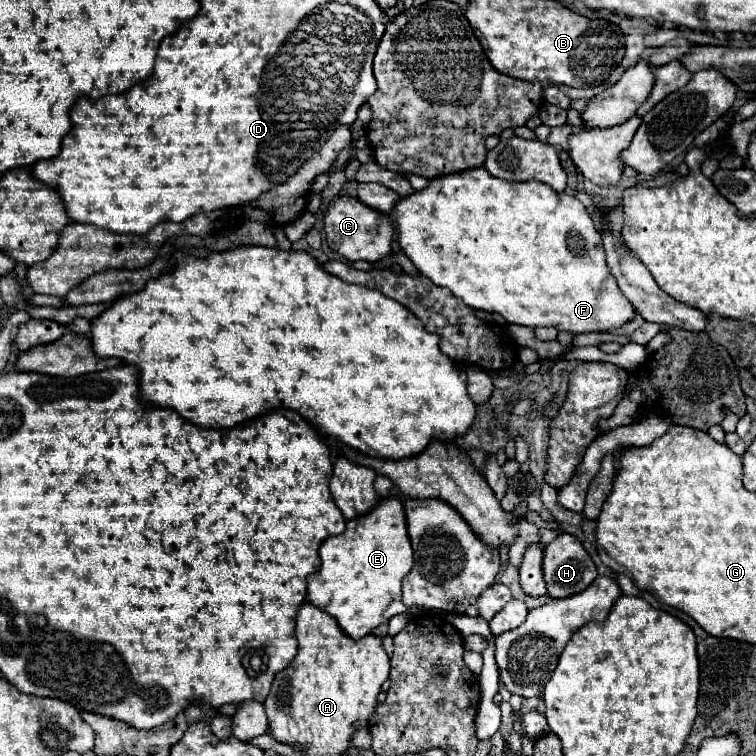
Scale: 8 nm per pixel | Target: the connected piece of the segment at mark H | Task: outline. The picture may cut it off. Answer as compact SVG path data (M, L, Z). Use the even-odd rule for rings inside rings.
M561 533L543 551L543 577L547 595L563 599L587 589L595 581L597 569L577 537Z

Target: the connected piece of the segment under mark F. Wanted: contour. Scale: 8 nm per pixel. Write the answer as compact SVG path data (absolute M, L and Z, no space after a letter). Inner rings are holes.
M477 167L477 169L469 169L465 173L453 173L449 177L437 177L433 181L429 181L427 189L415 191L413 195L403 197L389 217L399 225L399 245L405 251L405 255L413 261L413 265L419 269L419 273L429 277L435 285L447 287L455 297L463 299L465 305L469 305L477 311L499 313L499 315L505 317L507 323L525 325L525 327L533 327L533 329L535 327L555 327L559 331L569 331L569 333L591 333L591 331L601 333L601 331L619 329L619 327L631 323L637 315L637 309L619 291L617 281L615 281L615 277L611 275L611 271L605 263L605 251L603 251L603 245L601 245L601 235L595 229L593 219L589 217L583 203L577 197L573 197L565 191L557 193L557 191L549 189L549 185L541 185L537 181L529 181L529 183L501 181L501 179L489 175L487 169Z

